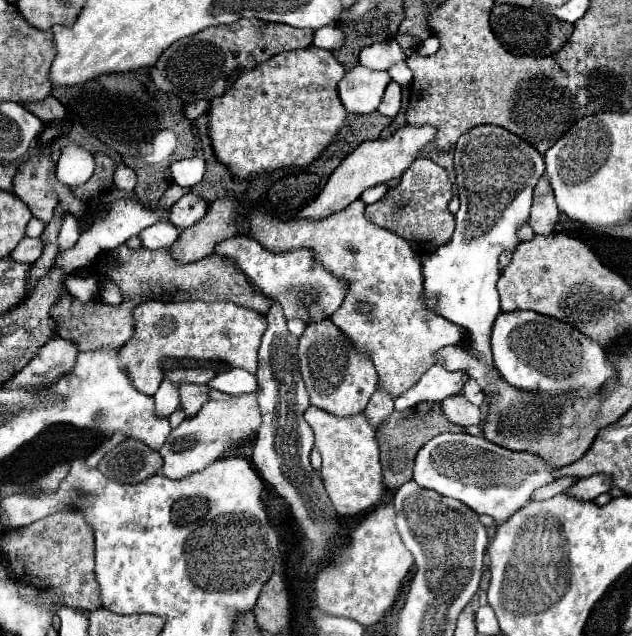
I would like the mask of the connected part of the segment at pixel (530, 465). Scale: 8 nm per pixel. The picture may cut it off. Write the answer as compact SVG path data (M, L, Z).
M441 433L441 435L433 437L429 443L425 443L423 449L419 449L419 453L415 457L413 481L417 481L417 485L421 485L425 489L433 489L445 497L459 499L473 511L491 515L495 519L495 523L501 525L503 521L507 521L507 517L511 517L517 509L521 509L527 501L531 501L531 495L535 489L555 481L555 475L553 475L555 469L557 467L547 465L547 461L533 457L533 453L511 451L511 449L499 447L499 445L487 441L483 435L473 437L469 433Z

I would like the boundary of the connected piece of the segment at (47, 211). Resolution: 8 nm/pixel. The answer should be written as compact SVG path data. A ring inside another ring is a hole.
M33 157L23 167L13 181L13 193L25 201L33 217L49 223L55 215L57 199L51 193L53 163L49 157Z

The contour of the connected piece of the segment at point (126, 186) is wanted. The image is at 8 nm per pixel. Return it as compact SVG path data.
M119 163L117 169L115 169L115 175L113 175L113 181L119 189L123 191L133 191L135 189L135 183L137 183L137 175L133 169L129 169L127 165Z

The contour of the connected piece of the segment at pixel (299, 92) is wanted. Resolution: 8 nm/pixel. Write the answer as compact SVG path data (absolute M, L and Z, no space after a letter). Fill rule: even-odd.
M305 47L305 49L295 49L295 51L289 51L289 53L281 53L261 65L257 65L255 69L251 71L245 71L233 85L233 89L229 89L223 97L217 97L213 99L211 103L211 109L209 109L209 131L211 131L211 139L213 139L213 149L215 149L215 155L219 157L219 161L223 161L233 175L239 175L239 177L253 177L261 171L271 171L271 169L279 169L279 167L287 167L287 165L309 165L313 159L317 159L317 155L335 139L339 127L343 125L345 117L347 117L347 111L343 107L343 103L339 101L339 95L337 95L337 81L345 75L345 67L335 61L333 53L327 51L327 49L319 49L319 47Z

